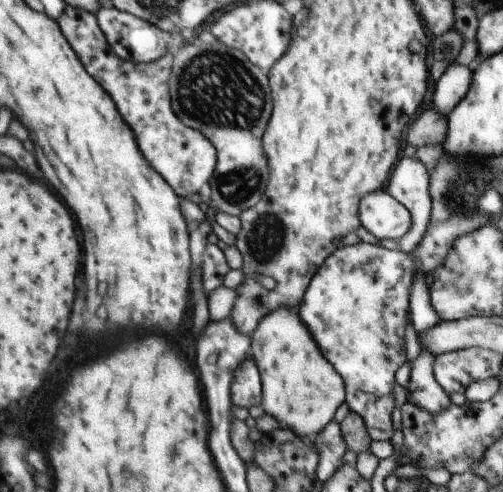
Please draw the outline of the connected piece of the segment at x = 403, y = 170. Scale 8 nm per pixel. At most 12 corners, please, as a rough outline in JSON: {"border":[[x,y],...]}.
{"border":[[403,158],[384,188],[410,214],[398,250],[415,251],[430,217],[425,166]]}

